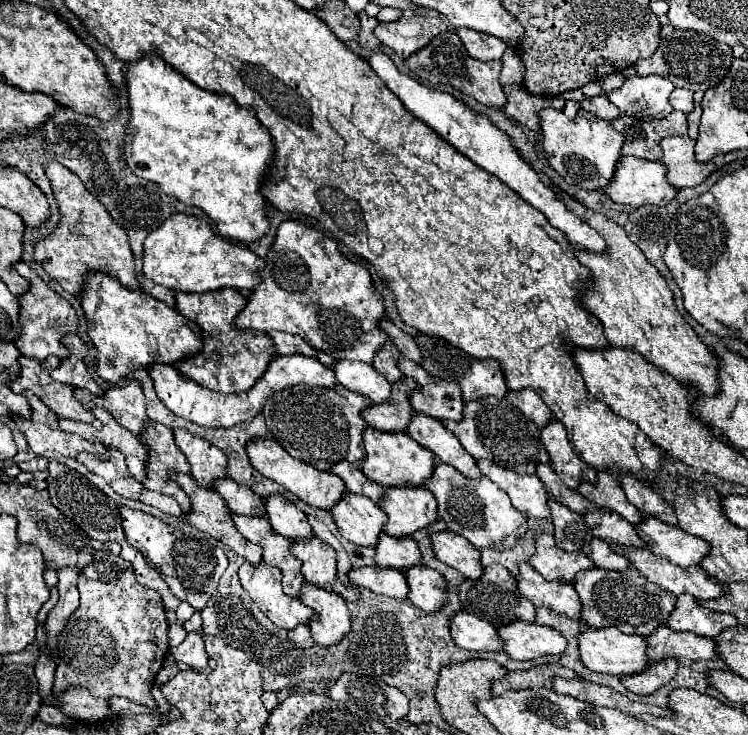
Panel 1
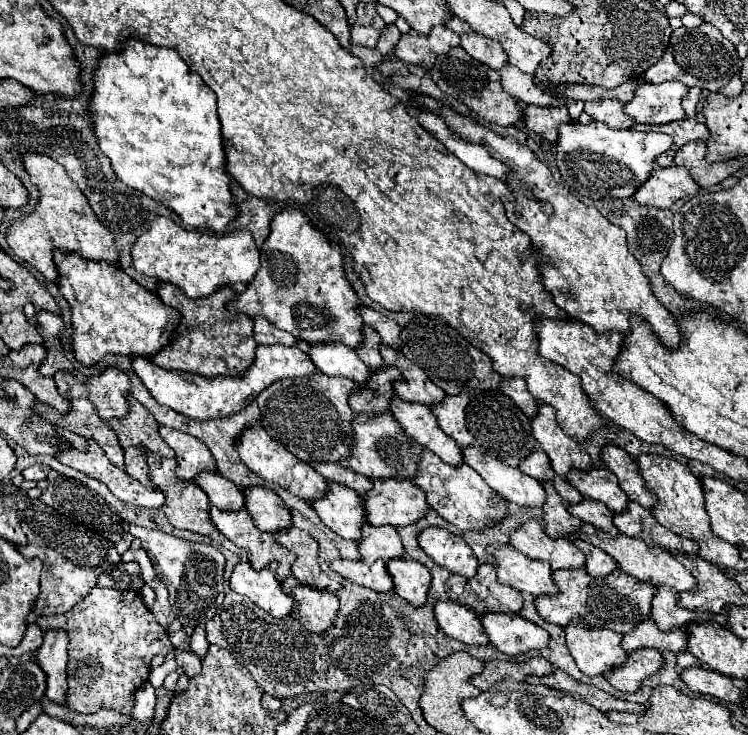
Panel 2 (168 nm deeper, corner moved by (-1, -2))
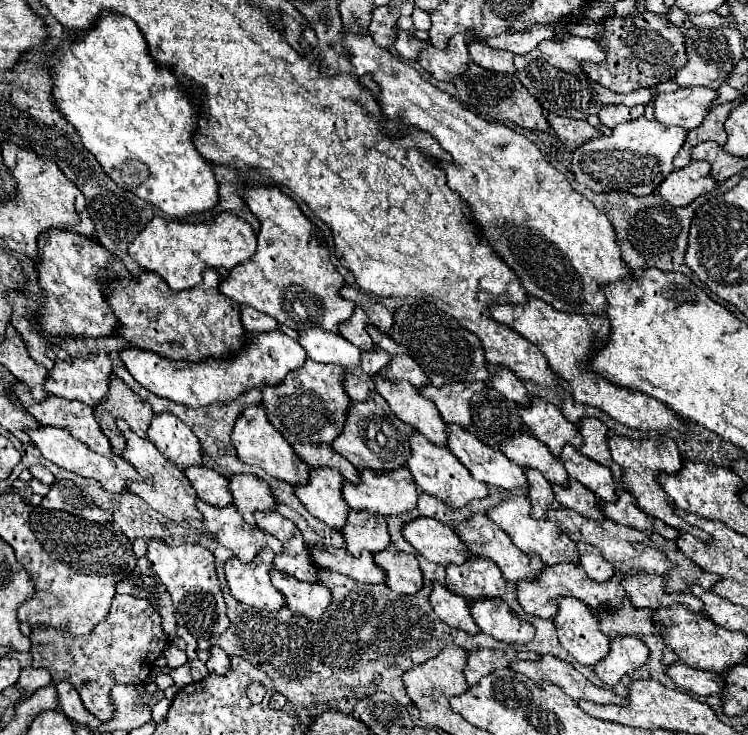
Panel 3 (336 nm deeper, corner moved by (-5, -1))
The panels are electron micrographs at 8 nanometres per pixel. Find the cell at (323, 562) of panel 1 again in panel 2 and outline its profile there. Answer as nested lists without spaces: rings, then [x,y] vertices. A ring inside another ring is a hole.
[[[298,527],[280,529],[274,533],[276,543],[292,549],[296,553],[296,561],[292,563],[292,575],[308,587],[328,591],[328,575],[324,575],[318,567],[318,543],[306,531]]]

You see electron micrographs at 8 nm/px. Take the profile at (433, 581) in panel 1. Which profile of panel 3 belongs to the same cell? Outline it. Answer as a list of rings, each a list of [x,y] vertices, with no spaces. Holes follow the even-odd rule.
[[[386,548],[374,554],[374,562],[384,568],[388,576],[388,586],[398,594],[416,594],[422,590],[422,570],[414,554],[406,554],[392,548]]]

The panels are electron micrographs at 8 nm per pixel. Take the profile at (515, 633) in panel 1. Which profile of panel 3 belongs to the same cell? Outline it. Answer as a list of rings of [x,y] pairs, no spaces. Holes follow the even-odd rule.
[[[502,598],[472,602],[472,618],[482,632],[504,644],[528,644],[536,634],[534,626],[518,618]]]

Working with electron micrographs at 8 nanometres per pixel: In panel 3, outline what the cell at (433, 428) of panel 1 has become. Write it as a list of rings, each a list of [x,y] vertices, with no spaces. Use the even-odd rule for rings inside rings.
[[[378,376],[376,392],[382,398],[386,398],[394,416],[410,424],[416,432],[426,436],[432,444],[436,446],[448,444],[448,426],[442,420],[440,412],[436,410],[436,404],[420,396],[420,392],[412,388],[410,382],[390,382]]]

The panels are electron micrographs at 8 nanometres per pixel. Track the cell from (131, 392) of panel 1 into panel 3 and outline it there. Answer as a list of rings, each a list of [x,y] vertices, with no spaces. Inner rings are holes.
[[[106,354],[72,358],[72,362],[56,360],[48,372],[44,388],[68,400],[80,400],[92,408],[106,400],[112,378],[112,362]]]

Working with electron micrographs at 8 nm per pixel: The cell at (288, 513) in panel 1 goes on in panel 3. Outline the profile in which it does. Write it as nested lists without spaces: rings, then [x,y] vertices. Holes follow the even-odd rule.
[[[236,474],[230,478],[230,492],[234,496],[234,506],[242,512],[250,526],[256,526],[254,512],[272,512],[276,498],[270,486],[252,474]]]

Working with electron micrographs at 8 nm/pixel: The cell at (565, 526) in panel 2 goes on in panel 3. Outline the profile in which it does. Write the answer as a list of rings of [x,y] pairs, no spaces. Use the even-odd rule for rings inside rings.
[[[528,468],[526,478],[530,482],[530,502],[532,502],[532,516],[534,518],[546,518],[548,510],[562,510],[562,506],[554,498],[552,484],[538,470]]]

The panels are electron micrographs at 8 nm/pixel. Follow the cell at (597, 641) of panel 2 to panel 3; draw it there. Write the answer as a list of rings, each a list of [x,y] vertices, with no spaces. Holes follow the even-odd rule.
[[[556,598],[558,614],[554,626],[560,644],[584,666],[598,664],[610,648],[610,640],[600,630],[600,620],[578,598]]]

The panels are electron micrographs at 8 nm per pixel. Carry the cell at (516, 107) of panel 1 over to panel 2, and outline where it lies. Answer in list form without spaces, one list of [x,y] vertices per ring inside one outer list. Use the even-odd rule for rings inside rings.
[[[528,105],[524,109],[522,121],[528,129],[544,137],[546,141],[558,141],[558,127],[562,123],[572,123],[566,107],[540,107]]]

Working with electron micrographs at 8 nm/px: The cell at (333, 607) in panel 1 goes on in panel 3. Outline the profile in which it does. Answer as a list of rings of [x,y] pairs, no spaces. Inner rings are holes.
[[[278,570],[270,572],[270,576],[272,576],[272,584],[284,594],[286,606],[294,614],[300,614],[312,622],[318,622],[326,612],[326,608],[330,606],[332,594],[326,586],[300,582],[294,576],[286,576]]]

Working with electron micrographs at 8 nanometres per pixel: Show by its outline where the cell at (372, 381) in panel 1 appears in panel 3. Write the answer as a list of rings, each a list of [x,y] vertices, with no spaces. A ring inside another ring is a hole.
[[[310,328],[300,332],[300,344],[308,358],[322,364],[338,364],[344,370],[354,370],[362,362],[362,352],[346,338],[326,332],[322,328]]]

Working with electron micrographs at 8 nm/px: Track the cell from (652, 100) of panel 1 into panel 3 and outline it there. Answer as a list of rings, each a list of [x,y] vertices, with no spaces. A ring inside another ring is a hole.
[[[678,88],[676,92],[658,94],[654,104],[654,118],[660,124],[674,124],[684,130],[698,128],[708,114],[706,106],[716,98],[716,90],[710,88]]]

